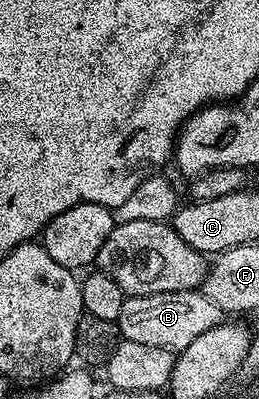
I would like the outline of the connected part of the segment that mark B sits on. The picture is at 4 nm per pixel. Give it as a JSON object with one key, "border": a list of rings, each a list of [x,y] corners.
{"border":[[[189,289],[179,293],[157,293],[147,297],[127,297],[124,307],[120,307],[120,315],[117,319],[117,327],[121,340],[132,343],[148,343],[148,347],[164,347],[181,351],[184,347],[191,345],[196,338],[204,335],[204,331],[212,331],[212,327],[221,325],[224,314],[212,299],[208,299],[201,291]]]}

